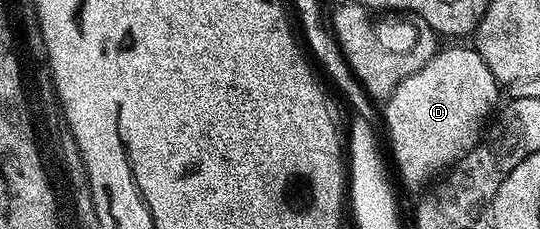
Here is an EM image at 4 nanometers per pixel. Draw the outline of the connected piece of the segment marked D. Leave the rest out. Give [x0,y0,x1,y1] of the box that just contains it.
[385,46,501,187]

